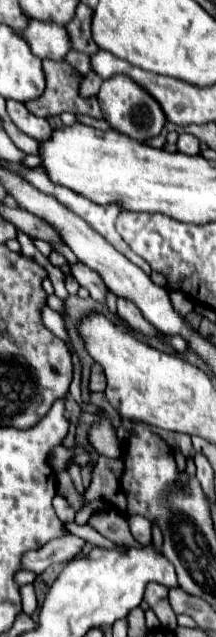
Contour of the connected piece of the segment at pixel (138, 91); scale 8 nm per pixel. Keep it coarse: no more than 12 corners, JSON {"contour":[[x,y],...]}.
{"contour":[[128,75],[102,81],[104,119],[136,141],[166,121],[160,103]]}

